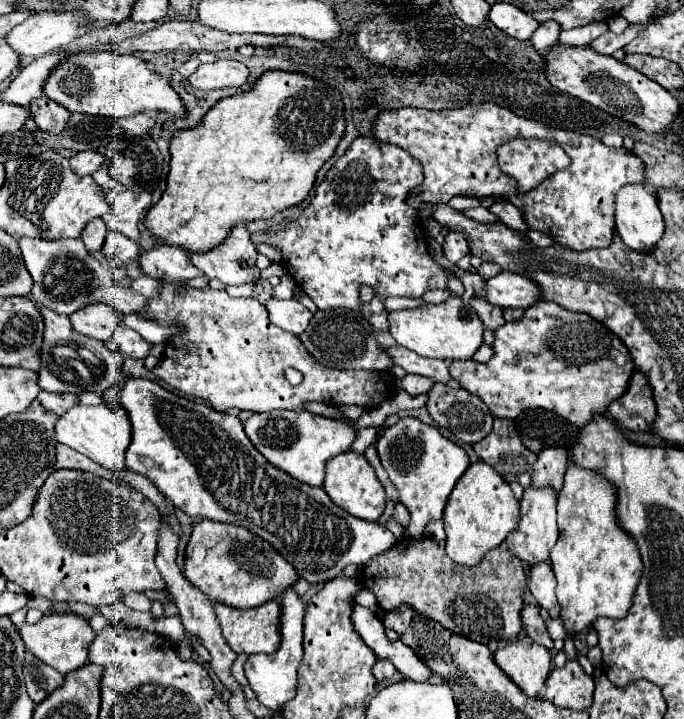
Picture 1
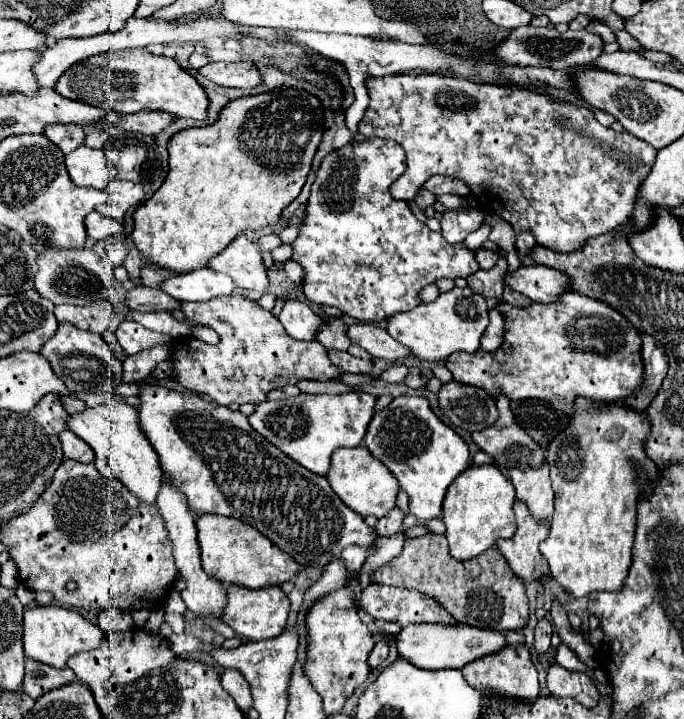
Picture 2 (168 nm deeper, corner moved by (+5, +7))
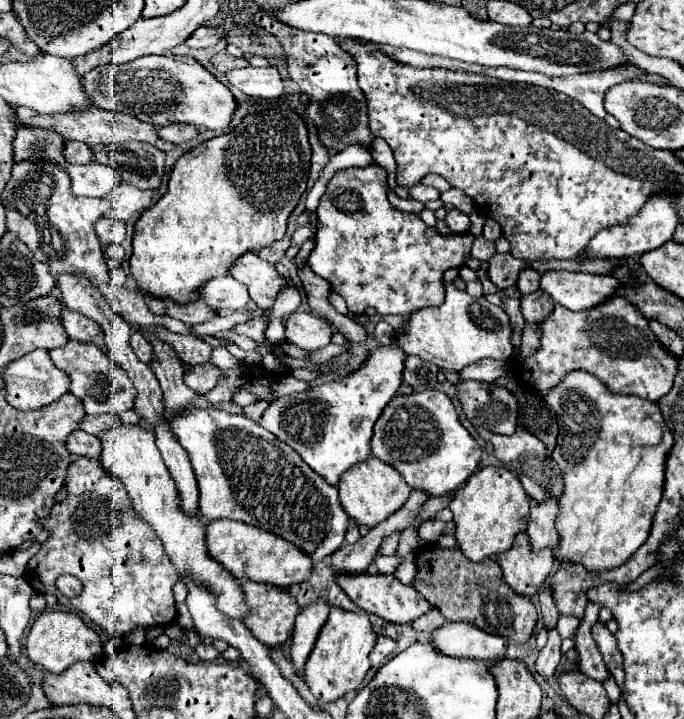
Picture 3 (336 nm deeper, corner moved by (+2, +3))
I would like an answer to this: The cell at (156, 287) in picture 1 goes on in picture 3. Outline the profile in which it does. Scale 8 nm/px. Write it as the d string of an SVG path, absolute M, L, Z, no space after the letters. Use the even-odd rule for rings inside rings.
M220 276L210 280L202 290L202 300L216 310L244 310L250 302L248 290L244 284L232 276Z

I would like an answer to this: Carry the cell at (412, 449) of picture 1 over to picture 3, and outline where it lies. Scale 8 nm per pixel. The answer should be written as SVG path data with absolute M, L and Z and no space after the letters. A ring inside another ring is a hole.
M438 390L394 396L374 424L372 454L394 466L408 486L422 488L430 496L458 490L480 464L480 446L462 426L454 402Z

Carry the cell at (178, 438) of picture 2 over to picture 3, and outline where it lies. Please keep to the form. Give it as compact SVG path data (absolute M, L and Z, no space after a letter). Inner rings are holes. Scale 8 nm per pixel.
M188 410L170 418L170 428L188 450L200 488L200 514L208 520L230 518L268 530L302 548L314 562L324 560L340 548L348 528L348 514L338 502L338 488L316 474L288 444L264 430L258 422L226 410Z

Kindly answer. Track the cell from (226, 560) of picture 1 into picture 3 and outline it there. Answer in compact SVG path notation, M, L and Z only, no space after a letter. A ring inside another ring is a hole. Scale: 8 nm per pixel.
M214 520L206 526L206 544L212 558L216 558L232 576L240 580L266 582L274 586L290 586L308 580L312 572L312 562L308 556L288 544L288 540L280 540L280 536L272 536L256 526L248 526L236 520Z

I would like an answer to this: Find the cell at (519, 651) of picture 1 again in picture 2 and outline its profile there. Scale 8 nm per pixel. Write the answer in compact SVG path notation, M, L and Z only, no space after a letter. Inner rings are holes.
M525 644L517 646L505 646L501 652L493 652L489 656L483 656L481 660L469 662L465 668L461 668L461 674L465 676L467 684L477 688L481 694L499 694L499 696L513 696L521 700L535 700L539 696L539 680L537 680L537 668L531 660L531 650Z

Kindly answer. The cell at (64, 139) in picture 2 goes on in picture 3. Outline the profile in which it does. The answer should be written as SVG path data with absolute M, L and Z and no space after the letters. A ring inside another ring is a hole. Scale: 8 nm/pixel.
M68 140L66 148L64 148L64 158L70 164L90 164L94 160L94 154L92 154L90 146Z

